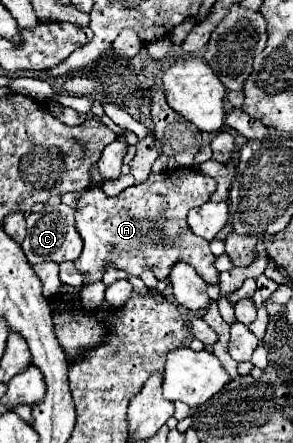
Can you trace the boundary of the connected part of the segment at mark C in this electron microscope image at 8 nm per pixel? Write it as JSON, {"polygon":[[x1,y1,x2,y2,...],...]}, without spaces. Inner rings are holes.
{"polygon":[[55,204,55,206,45,206,39,212,31,212,27,216,27,236,21,244,27,262,39,264,39,262,67,262,67,260,77,260,81,250,83,250,83,240,79,238,79,232,75,230,75,210,67,204]]}

